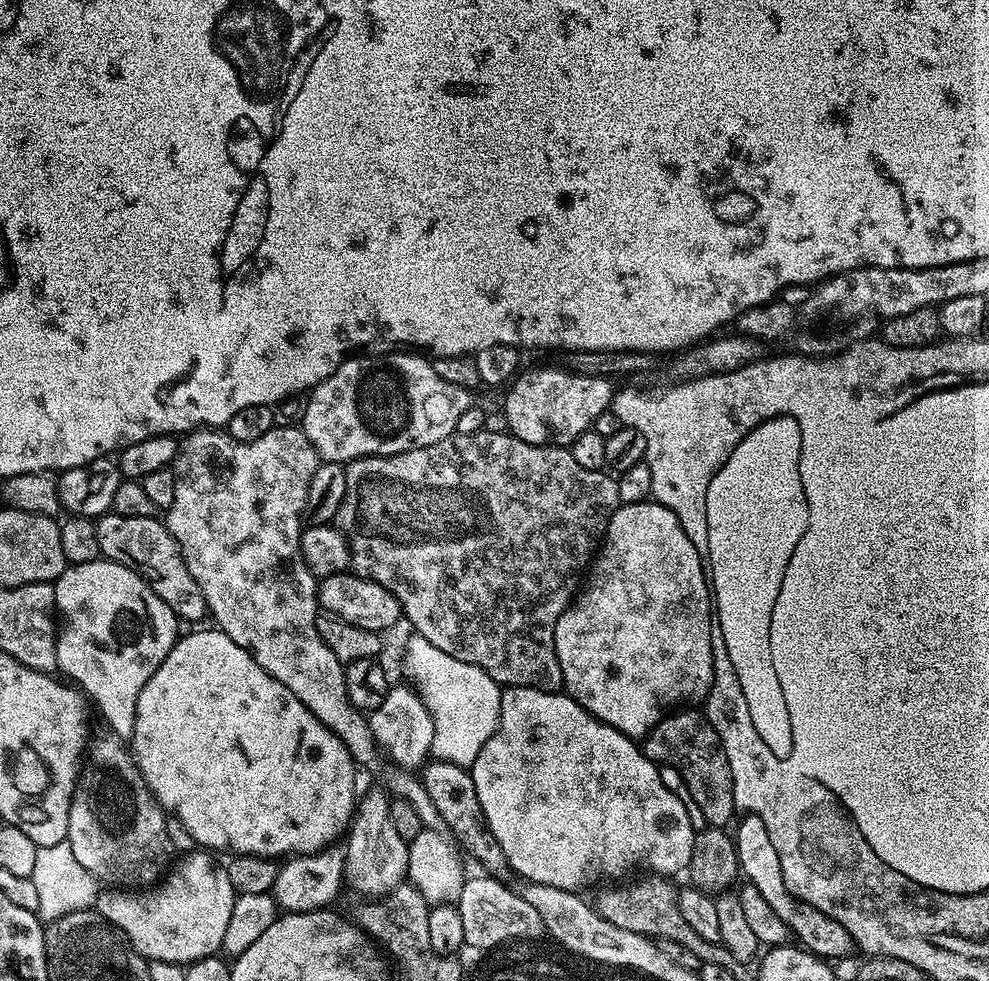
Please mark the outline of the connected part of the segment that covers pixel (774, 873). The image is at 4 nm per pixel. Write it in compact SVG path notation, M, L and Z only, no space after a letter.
M744 814L739 817L739 820L735 825L737 828L736 832L734 831L734 839L740 872L742 876L745 876L743 879L752 884L754 890L758 890L758 894L762 894L762 899L774 909L774 914L778 914L778 918L782 922L786 922L789 933L795 939L796 936L800 939L797 940L799 947L829 962L837 962L836 960L854 952L852 935L846 930L846 926L842 926L842 922L822 914L822 910L818 910L807 904L806 901L799 900L794 894L790 894L790 890L786 886L786 878L782 878L782 866L778 863L778 854L770 842L770 833L766 831L766 825L763 824L762 818Z

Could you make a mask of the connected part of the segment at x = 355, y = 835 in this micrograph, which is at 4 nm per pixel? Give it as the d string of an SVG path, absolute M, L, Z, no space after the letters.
M387 791L368 792L359 797L358 811L347 831L348 844L344 855L344 875L347 883L354 884L370 896L380 896L392 891L408 874L409 841L396 833L390 818L390 796Z

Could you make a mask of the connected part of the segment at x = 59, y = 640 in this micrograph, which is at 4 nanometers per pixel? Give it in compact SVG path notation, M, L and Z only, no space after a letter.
M113 560L69 564L54 587L55 611L62 621L56 638L57 669L64 671L91 703L96 703L111 735L131 741L136 733L136 707L142 686L150 682L154 670L162 666L175 646L178 617L137 572Z

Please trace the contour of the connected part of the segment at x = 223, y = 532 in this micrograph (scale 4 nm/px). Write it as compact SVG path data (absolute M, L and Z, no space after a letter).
M273 426L269 432L262 434L262 438L249 444L232 439L224 430L193 430L183 437L176 453L176 459L170 465L176 481L174 482L174 502L166 509L166 523L170 534L176 539L182 550L190 574L194 574L194 582L198 582L198 586L202 586L202 594L208 603L211 619L216 619L215 627L228 635L234 642L238 642L238 646L242 646L242 650L249 652L254 658L254 662L258 662L258 666L262 666L262 670L266 670L271 676L278 678L278 682L282 682L282 686L286 686L286 690L290 690L290 694L294 694L294 698L298 698L298 702L302 702L302 706L306 706L306 710L310 710L310 714L314 714L314 718L318 718L318 722L322 722L322 726L329 728L343 742L346 750L352 755L352 761L357 766L376 772L380 768L382 749L376 743L374 734L370 730L368 716L350 702L350 694L346 690L346 682L344 681L345 665L341 664L338 658L334 658L330 646L326 646L326 642L322 642L322 638L318 634L318 626L316 625L318 580L306 566L304 555L300 549L300 533L302 531L300 516L302 520L308 507L310 482L321 463L310 438L306 438L304 429L300 426L294 428Z

